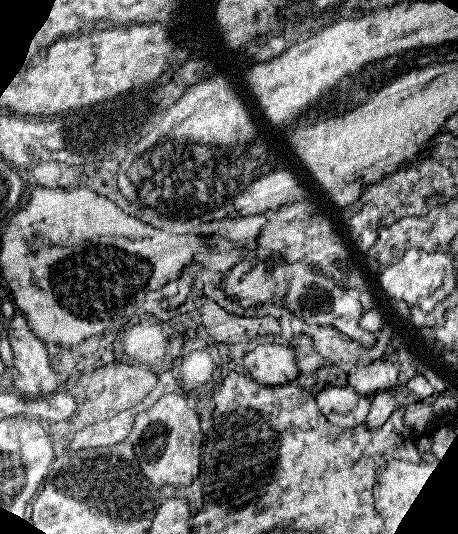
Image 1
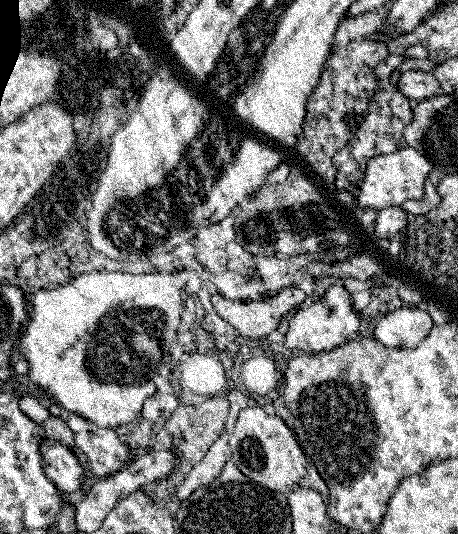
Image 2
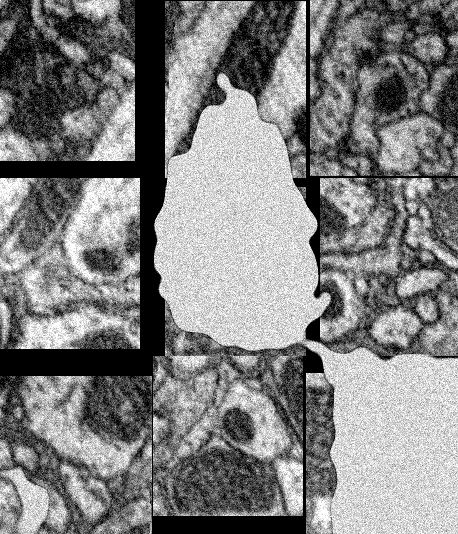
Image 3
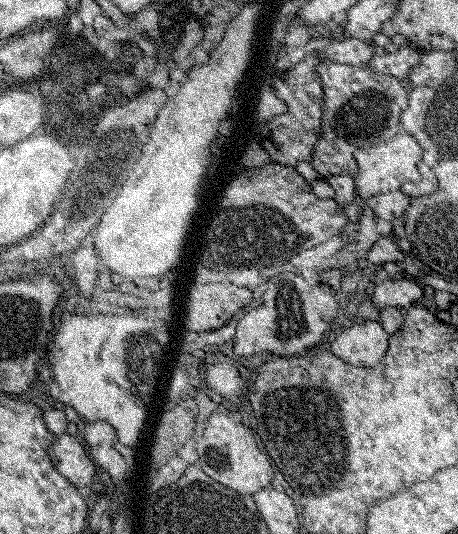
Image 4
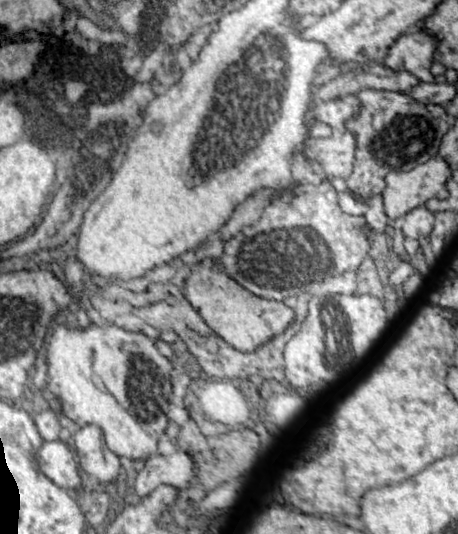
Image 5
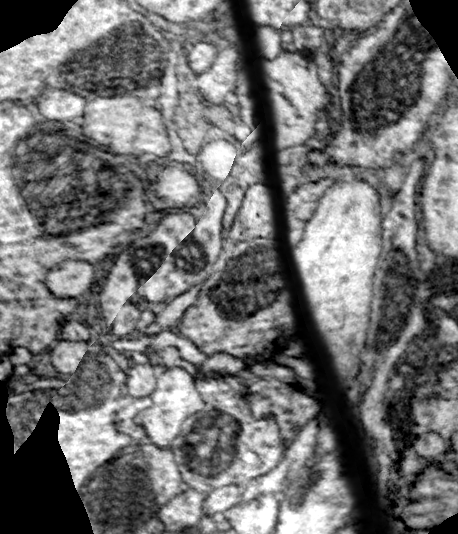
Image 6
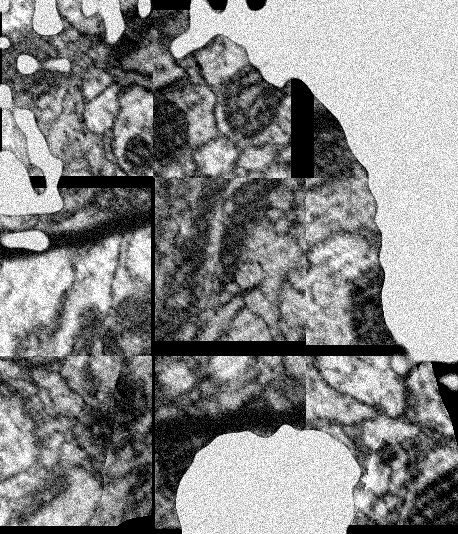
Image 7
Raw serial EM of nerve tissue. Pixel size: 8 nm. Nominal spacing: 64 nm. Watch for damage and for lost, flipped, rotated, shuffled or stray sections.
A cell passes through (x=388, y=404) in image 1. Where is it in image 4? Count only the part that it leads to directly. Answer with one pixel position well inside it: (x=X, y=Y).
(x=392, y=320)

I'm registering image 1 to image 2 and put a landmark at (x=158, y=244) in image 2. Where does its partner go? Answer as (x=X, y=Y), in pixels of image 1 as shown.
(x=175, y=208)

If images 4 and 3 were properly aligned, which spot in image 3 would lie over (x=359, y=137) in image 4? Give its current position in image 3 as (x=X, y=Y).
(x=380, y=118)

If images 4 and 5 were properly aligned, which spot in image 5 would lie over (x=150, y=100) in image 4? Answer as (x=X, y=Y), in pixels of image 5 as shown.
(x=132, y=100)

